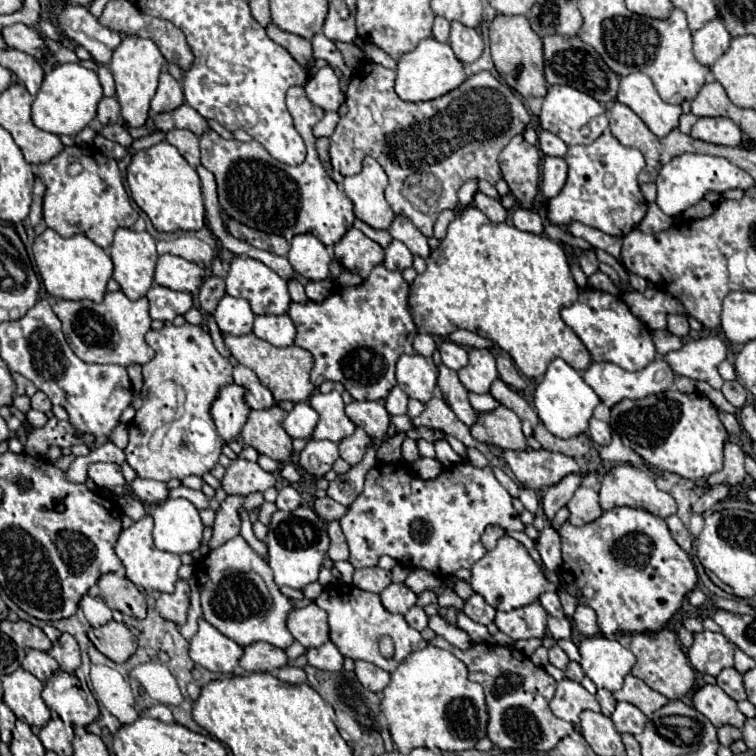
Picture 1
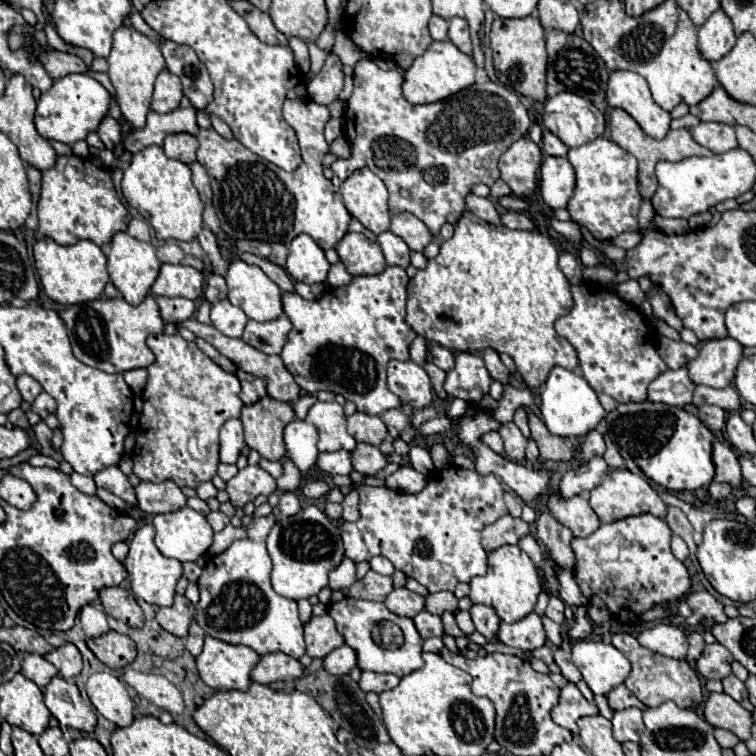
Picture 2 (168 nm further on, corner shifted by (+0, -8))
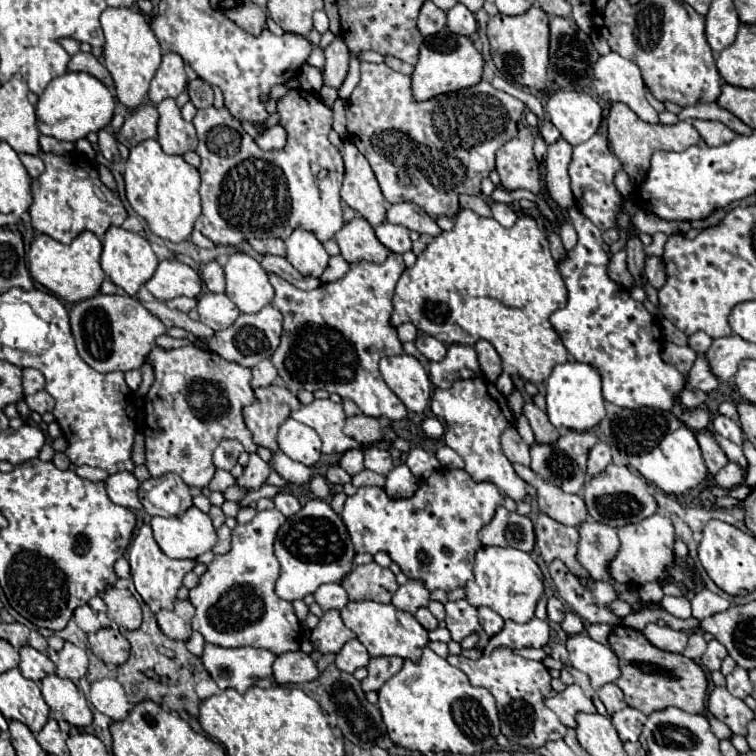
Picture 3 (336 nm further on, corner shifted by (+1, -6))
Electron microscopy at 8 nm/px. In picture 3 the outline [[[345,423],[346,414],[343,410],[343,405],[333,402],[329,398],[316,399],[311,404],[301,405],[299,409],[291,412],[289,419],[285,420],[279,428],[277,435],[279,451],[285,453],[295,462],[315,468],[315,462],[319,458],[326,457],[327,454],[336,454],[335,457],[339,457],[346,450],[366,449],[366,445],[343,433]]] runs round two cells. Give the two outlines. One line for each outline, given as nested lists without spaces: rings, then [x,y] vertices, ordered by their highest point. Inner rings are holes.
[[[329,398],[316,399],[311,404],[301,405],[299,409],[291,412],[290,417],[317,432],[322,442],[323,457],[327,454],[336,454],[335,457],[339,457],[346,450],[364,450],[367,447],[343,433],[346,423],[343,405]]]
[[[291,417],[281,424],[277,442],[280,452],[305,466],[315,468],[315,462],[323,458],[317,432]]]

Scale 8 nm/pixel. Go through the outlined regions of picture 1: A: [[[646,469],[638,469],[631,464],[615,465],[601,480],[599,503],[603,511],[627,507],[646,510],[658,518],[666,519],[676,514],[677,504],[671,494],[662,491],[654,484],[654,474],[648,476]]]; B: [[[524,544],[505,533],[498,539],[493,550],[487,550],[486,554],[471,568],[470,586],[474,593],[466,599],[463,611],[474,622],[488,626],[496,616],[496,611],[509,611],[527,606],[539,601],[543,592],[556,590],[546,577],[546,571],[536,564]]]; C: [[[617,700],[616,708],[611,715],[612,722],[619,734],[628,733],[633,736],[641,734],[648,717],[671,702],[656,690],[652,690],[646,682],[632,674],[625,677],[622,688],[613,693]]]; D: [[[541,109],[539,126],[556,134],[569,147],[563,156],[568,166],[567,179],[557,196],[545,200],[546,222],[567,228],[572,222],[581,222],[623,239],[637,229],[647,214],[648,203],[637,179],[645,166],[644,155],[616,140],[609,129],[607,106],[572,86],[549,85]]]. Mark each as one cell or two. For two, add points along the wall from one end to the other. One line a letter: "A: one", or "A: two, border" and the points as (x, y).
A: one
B: two, border (475, 593), (478, 593), (497, 610)
C: two, border (617, 701), (628, 701), (647, 717)
D: two, border (608, 129), (590, 143), (568, 146)

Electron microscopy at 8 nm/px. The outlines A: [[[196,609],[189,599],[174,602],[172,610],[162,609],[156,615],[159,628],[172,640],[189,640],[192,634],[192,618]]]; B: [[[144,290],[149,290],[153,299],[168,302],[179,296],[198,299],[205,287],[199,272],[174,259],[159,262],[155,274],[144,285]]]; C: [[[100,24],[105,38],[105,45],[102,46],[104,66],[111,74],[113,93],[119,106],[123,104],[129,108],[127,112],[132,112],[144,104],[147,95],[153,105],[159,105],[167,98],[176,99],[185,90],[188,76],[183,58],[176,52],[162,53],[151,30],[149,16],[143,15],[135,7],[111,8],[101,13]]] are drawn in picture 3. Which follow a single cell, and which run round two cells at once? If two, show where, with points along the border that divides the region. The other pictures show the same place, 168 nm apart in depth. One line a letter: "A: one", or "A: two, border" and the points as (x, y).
A: one
B: one
C: two, border (163, 54), (158, 68), (150, 80), (148, 94)

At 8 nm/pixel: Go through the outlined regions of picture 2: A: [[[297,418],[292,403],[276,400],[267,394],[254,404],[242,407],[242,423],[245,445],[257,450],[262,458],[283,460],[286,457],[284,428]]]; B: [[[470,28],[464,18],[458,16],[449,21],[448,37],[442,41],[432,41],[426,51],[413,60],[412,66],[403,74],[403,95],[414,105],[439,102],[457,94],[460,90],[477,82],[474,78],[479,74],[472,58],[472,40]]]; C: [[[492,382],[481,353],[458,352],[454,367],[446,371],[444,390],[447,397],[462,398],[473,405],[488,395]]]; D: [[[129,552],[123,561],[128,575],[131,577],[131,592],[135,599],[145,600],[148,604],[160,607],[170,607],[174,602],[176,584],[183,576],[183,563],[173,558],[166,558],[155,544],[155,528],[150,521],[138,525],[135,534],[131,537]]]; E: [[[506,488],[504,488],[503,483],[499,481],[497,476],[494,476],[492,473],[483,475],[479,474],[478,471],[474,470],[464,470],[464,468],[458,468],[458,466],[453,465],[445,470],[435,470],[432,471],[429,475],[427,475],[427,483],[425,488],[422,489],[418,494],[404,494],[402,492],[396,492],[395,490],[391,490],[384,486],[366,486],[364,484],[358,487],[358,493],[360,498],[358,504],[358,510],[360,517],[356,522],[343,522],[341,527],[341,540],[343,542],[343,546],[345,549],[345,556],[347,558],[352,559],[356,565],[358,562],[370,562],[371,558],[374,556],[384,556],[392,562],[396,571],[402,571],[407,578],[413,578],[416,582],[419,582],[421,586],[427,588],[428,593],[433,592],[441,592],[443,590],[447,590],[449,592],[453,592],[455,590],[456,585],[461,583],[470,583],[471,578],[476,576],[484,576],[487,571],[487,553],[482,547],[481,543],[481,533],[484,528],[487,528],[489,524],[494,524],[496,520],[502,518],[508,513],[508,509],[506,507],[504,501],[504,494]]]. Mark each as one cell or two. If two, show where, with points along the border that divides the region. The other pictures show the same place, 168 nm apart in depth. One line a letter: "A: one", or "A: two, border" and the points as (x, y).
A: one
B: two, border (447, 39), (461, 51), (471, 55)
C: one
D: one
E: one

